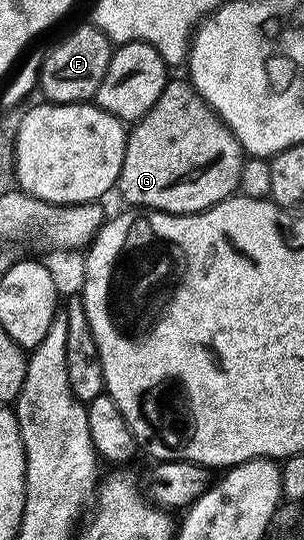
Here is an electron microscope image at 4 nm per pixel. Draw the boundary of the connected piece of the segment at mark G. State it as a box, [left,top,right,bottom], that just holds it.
[116,80,246,214]

